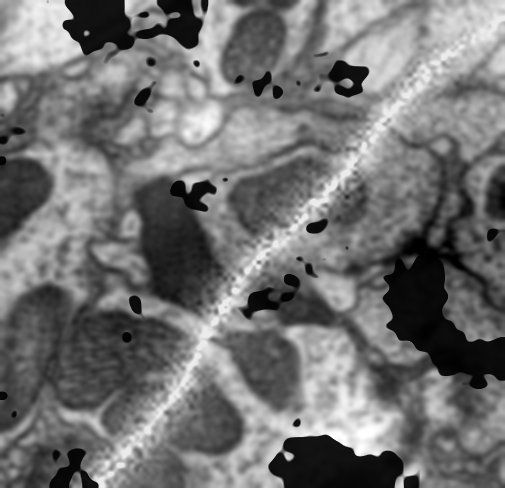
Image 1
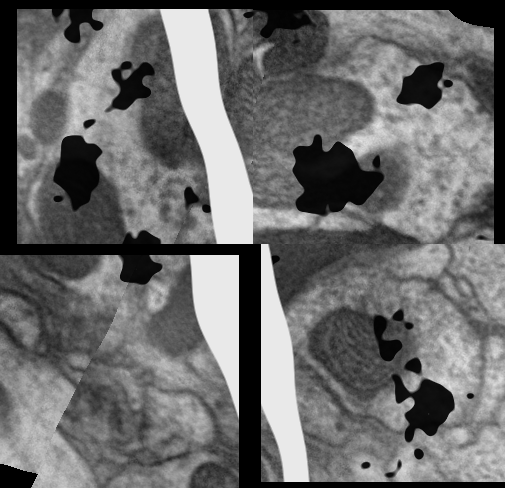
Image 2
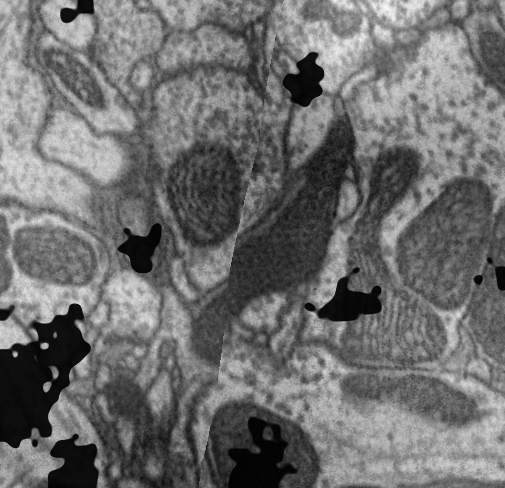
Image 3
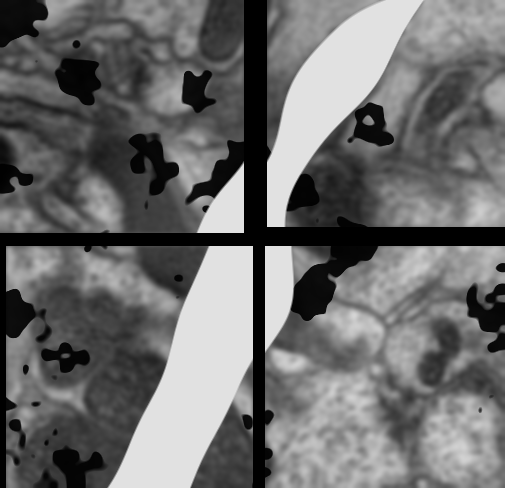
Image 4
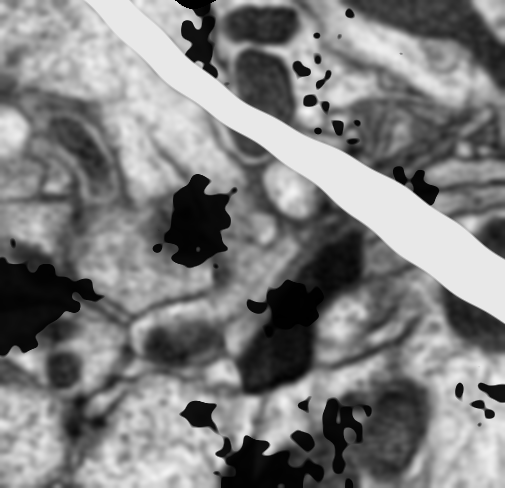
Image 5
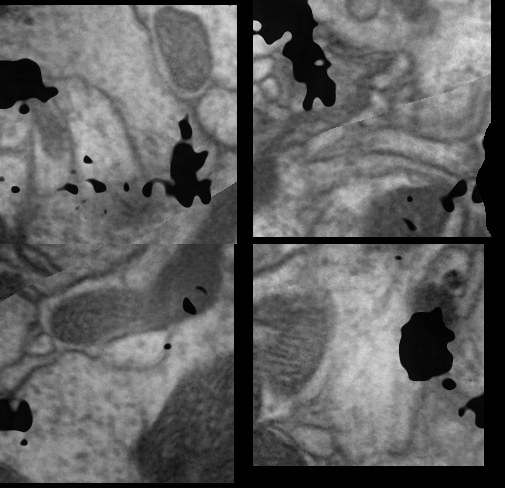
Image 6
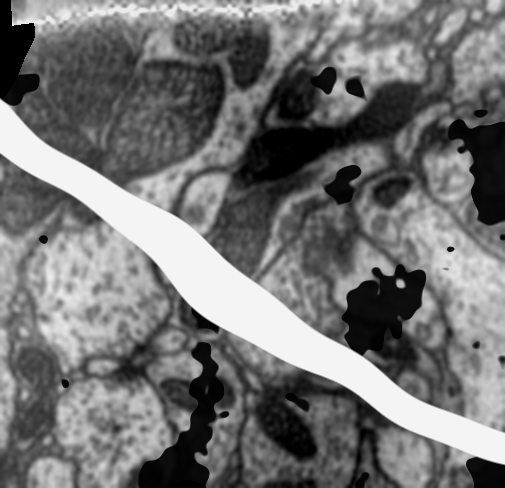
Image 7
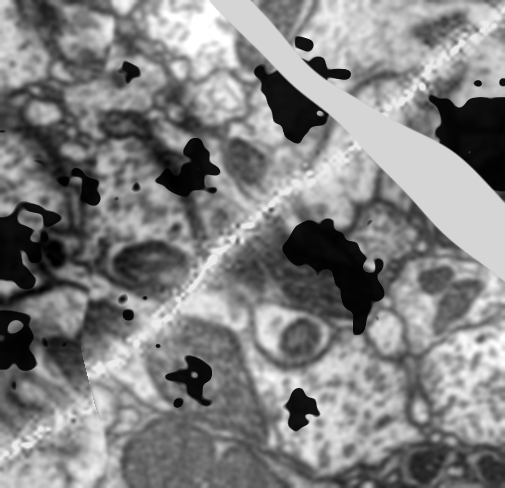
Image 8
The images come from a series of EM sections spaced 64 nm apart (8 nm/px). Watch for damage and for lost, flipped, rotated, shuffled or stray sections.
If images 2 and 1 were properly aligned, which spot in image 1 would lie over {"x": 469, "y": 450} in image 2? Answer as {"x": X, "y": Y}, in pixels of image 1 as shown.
{"x": 453, "y": 133}

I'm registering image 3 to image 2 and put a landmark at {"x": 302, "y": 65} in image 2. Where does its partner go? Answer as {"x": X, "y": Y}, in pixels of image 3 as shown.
{"x": 500, "y": 252}

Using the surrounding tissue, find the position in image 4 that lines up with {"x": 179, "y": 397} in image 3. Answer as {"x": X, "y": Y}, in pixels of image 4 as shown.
{"x": 66, "y": 118}

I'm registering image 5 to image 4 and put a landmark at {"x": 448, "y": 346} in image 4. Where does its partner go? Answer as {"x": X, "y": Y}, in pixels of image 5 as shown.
{"x": 43, "y": 349}

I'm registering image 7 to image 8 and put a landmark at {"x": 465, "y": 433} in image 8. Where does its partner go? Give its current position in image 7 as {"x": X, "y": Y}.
{"x": 65, "y": 402}

